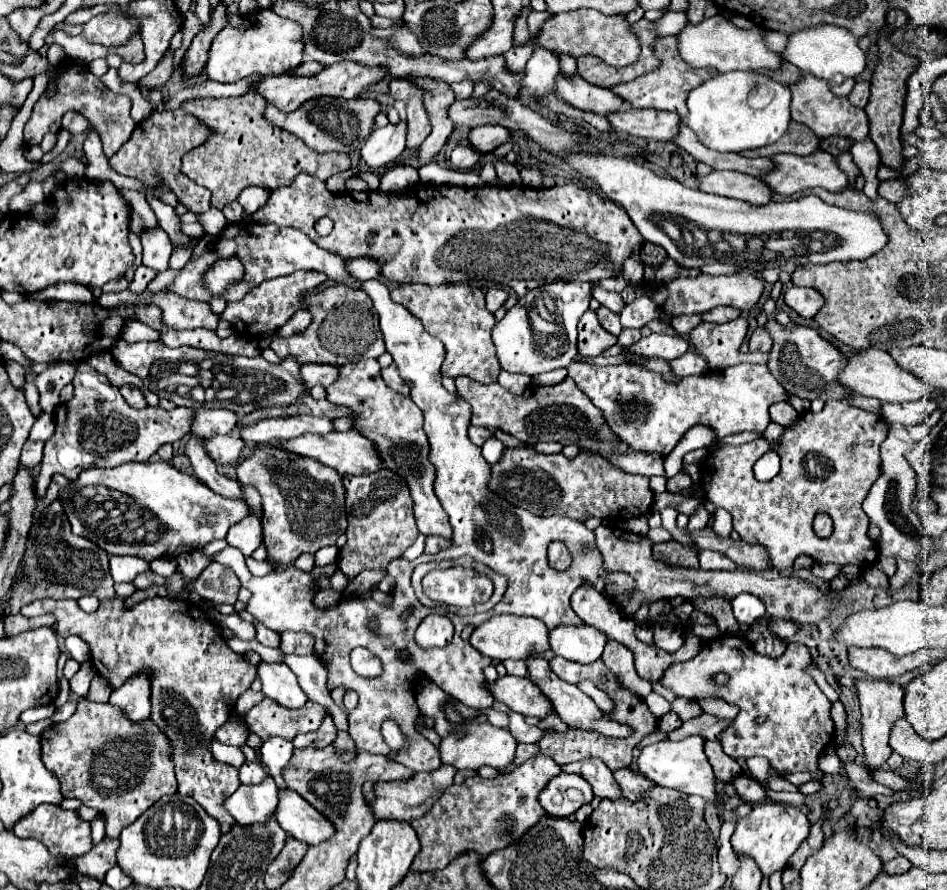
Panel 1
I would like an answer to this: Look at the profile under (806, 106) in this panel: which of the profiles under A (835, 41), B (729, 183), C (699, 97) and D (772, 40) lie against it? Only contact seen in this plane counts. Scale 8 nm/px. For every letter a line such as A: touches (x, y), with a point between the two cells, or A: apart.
A: touches (818, 77)
B: apart
C: touches (790, 102)
D: apart

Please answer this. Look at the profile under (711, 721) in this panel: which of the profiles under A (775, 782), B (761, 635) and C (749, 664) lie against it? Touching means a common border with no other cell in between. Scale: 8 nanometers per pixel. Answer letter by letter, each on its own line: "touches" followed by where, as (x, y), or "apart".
A: apart
B: apart
C: touches (725, 730)

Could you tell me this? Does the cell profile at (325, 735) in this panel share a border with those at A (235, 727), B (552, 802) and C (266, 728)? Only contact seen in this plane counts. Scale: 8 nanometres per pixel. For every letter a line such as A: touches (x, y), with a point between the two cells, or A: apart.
A: apart
B: apart
C: touches (312, 731)

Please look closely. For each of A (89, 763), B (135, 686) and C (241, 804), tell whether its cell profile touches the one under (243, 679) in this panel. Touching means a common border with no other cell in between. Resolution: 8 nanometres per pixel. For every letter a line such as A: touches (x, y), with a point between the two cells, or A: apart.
A: touches (172, 750)
B: touches (150, 686)
C: touches (225, 806)

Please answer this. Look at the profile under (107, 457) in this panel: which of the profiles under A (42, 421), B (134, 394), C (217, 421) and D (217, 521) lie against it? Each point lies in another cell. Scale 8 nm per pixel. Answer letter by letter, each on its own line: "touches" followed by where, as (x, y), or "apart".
A: touches (54, 429)
B: touches (128, 403)
C: touches (191, 421)
D: touches (116, 465)

